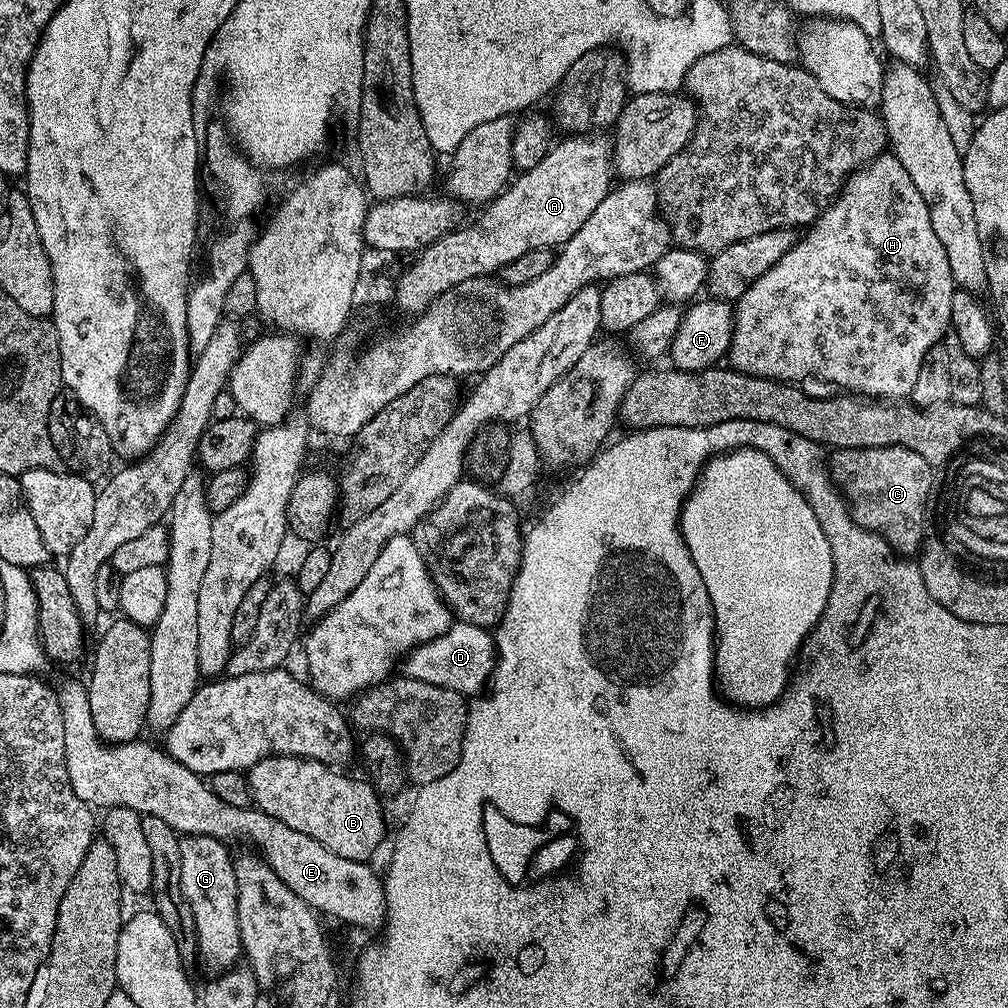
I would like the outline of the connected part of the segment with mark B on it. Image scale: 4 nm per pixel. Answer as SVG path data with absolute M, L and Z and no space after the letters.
M274 755L274 762L270 762L270 766L258 766L258 786L264 788L264 798L260 798L259 802L258 798L252 798L252 804L260 811L270 814L270 810L274 810L274 798L268 798L268 786L262 782L262 778L278 778L286 786L282 790L282 802L288 802L288 806L298 806L276 810L272 816L278 818L278 822L294 826L298 834L306 834L322 842L322 846L326 846L334 854L342 854L342 858L372 858L368 856L374 855L376 847L384 840L384 808L380 805L382 797L367 779L351 780L334 769L335 767L318 760L306 760L303 756L298 756L298 762L286 762L286 756Z

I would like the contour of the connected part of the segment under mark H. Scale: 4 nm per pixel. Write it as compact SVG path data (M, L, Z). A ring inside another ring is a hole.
M881 154L875 160L868 161L863 168L852 173L847 180L844 181L843 189L839 196L824 209L824 213L814 221L807 229L805 236L801 235L797 239L796 244L784 257L778 259L774 266L770 266L768 270L752 285L745 290L745 293L735 301L734 319L732 321L732 344L728 347L727 363L731 365L737 372L744 372L747 376L763 376L765 380L778 380L781 382L796 382L799 376L817 376L820 380L829 380L832 384L837 384L837 389L843 390L848 394L855 394L861 398L875 398L878 400L887 400L889 402L900 402L908 398L911 391L914 390L914 384L918 379L919 371L922 370L925 361L929 359L928 351L932 347L939 345L943 341L945 332L949 331L951 325L951 298L954 291L954 281L952 271L950 270L950 262L946 258L946 250L942 250L942 242L938 242L938 234L934 234L934 226L930 222L930 210L928 204L922 198L922 194L918 190L918 186L914 186L914 182L910 178L910 174L906 174L906 170L902 166L902 162L894 154Z

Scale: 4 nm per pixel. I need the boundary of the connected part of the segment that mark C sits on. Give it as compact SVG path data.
M882 446L842 448L831 456L830 475L857 524L864 528L871 524L926 524L928 510L923 507L923 501L933 495L934 470L922 454L900 446Z

